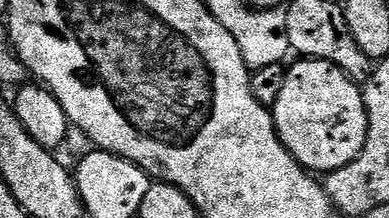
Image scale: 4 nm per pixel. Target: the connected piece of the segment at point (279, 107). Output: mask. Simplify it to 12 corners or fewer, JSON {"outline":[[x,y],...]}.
{"outline":[[294,60],[271,106],[291,156],[317,175],[367,143],[362,86]]}

